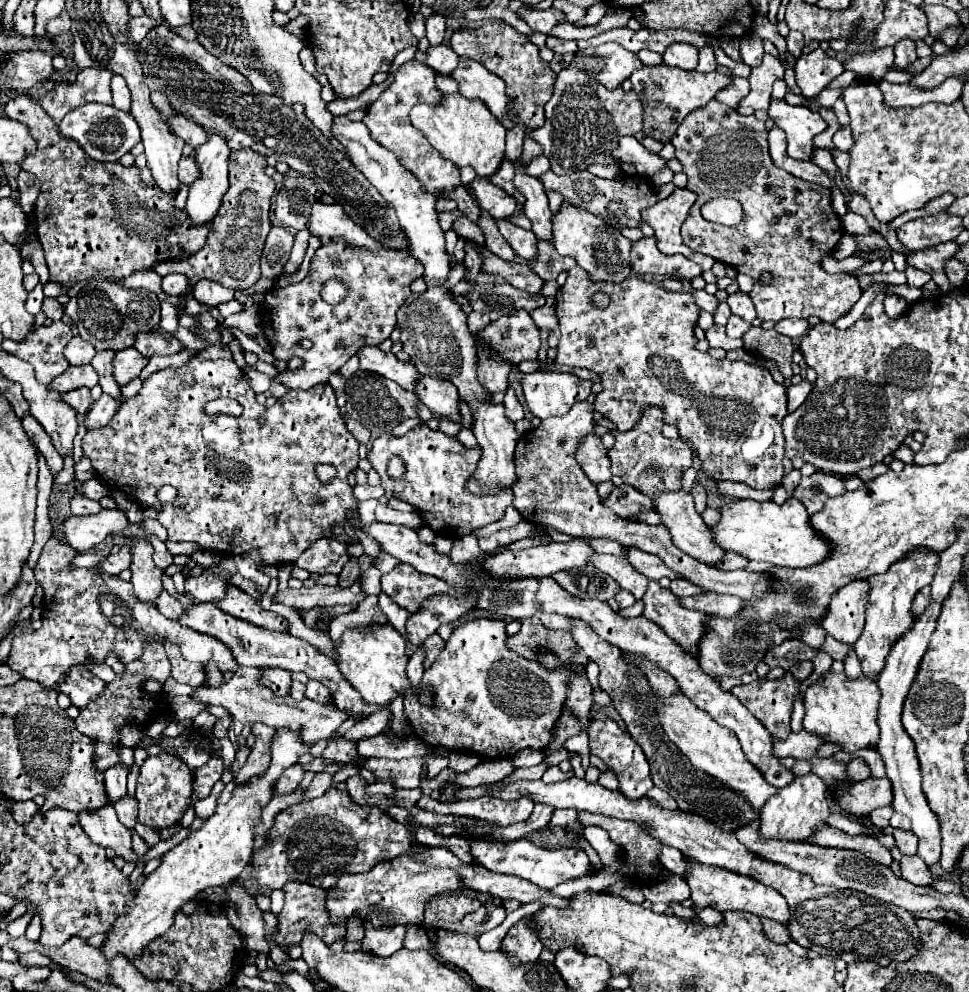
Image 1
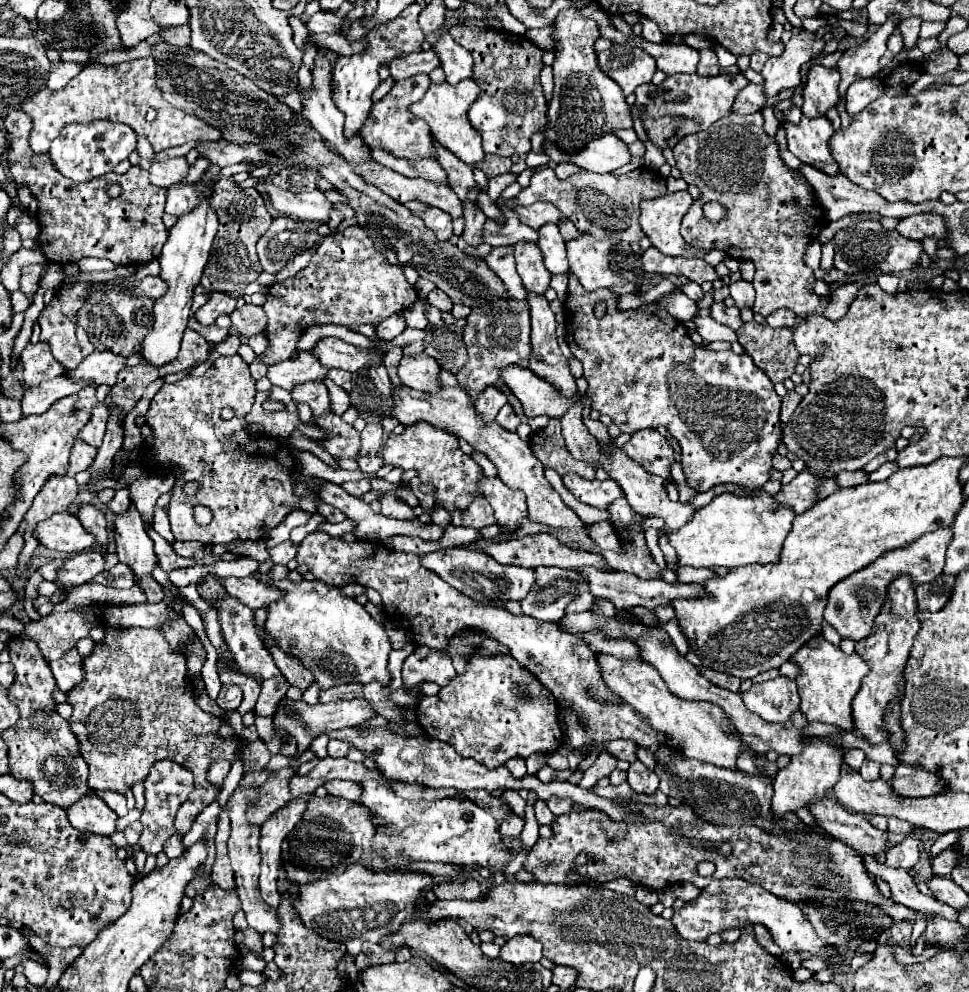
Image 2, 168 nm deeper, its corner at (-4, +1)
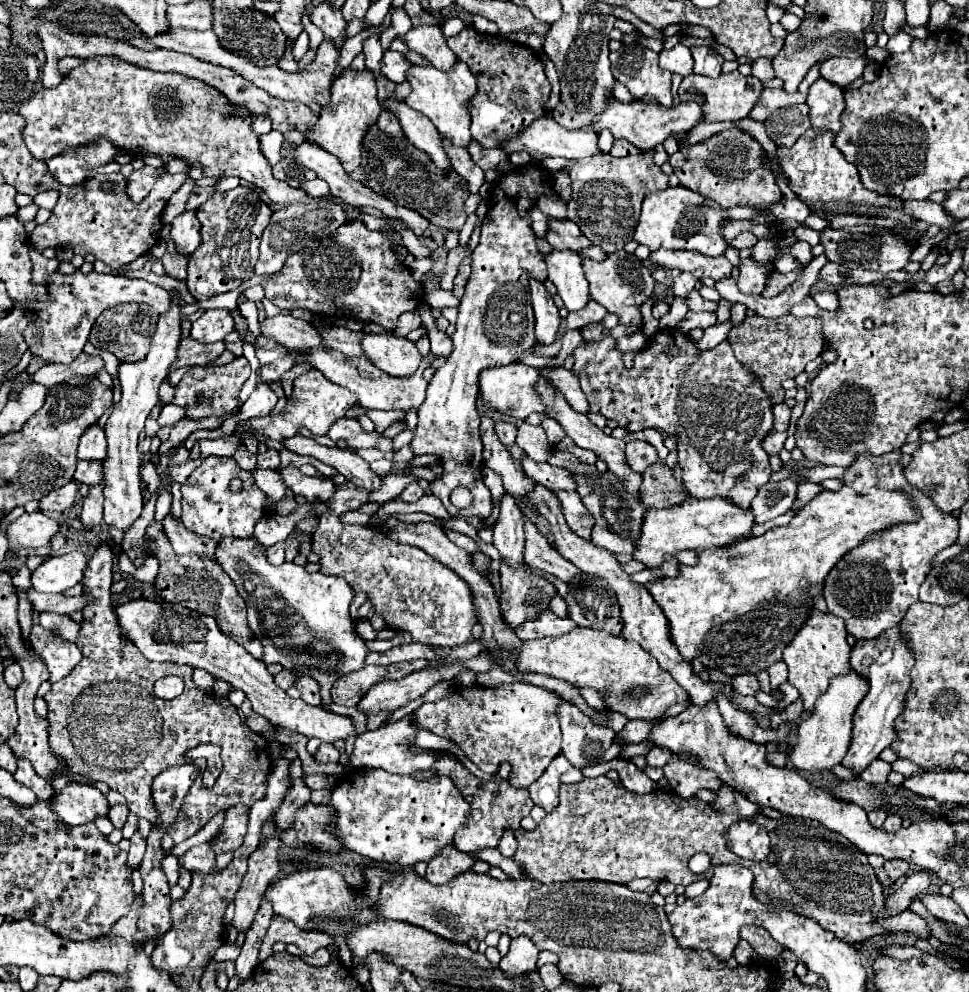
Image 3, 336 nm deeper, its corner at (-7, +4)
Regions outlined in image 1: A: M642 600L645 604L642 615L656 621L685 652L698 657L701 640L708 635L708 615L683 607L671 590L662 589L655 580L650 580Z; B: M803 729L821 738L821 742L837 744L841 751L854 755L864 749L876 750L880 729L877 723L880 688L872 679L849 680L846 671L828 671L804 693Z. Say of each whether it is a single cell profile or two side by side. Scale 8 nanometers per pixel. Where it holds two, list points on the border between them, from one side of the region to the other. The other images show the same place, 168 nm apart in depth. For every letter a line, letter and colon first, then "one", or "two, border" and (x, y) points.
A: one
B: one

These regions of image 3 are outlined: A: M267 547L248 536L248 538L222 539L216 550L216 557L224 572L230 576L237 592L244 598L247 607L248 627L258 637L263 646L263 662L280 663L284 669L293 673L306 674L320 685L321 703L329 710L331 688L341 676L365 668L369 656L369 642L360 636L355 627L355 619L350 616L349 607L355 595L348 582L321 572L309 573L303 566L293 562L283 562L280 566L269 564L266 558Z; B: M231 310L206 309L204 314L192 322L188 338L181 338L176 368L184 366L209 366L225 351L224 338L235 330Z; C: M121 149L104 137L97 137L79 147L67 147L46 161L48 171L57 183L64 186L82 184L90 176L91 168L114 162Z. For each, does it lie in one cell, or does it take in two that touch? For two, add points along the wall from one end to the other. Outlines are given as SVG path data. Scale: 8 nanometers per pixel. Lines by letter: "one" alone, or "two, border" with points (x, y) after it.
A: one
B: two, border (189, 336), (201, 343), (222, 341)
C: one

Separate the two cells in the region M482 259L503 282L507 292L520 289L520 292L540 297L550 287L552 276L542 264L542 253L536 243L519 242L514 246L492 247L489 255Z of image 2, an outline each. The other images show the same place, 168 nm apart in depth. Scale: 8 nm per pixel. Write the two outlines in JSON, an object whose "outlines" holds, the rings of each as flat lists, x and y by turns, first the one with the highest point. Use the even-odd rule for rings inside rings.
{"outlines":[[[515,243,514,257,517,274,525,286,525,293,534,297,544,296,550,287,552,276,542,264,542,253,536,243]],[[514,246,492,247,489,255,482,259,486,267,489,267,490,271,493,271,493,274,503,282,507,292,511,292,511,289,520,289,520,292,525,292,525,286,517,274]]]}

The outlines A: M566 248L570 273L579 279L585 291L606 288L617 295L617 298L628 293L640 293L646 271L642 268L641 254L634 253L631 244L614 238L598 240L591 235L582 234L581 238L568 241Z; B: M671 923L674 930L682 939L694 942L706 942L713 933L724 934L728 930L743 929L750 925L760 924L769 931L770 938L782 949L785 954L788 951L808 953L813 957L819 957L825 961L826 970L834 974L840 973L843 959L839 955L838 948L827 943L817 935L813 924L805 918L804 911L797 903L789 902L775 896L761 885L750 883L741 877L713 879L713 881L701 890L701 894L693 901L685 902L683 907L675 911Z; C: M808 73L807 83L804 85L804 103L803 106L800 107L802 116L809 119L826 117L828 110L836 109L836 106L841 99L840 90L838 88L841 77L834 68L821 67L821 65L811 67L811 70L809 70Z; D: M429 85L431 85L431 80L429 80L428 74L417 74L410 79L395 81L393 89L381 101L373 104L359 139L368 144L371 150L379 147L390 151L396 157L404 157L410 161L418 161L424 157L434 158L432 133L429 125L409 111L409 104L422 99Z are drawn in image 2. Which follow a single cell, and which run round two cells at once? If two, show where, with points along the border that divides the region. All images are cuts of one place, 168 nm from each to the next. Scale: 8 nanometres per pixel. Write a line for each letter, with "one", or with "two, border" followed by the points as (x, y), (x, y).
A: one
B: one
C: one
D: one

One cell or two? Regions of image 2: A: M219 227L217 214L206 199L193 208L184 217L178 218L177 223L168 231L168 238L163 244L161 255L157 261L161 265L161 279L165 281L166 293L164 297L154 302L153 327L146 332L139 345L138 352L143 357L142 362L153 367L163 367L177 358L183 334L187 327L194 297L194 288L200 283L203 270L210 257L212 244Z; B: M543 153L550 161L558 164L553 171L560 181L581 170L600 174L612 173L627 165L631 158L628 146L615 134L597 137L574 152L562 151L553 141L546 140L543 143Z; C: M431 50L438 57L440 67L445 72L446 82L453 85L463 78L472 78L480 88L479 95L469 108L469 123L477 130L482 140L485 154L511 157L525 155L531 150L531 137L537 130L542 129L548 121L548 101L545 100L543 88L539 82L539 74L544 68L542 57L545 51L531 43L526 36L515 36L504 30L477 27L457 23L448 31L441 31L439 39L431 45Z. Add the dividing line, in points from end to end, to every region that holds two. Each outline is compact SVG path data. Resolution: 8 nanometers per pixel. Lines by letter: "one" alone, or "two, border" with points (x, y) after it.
A: one
B: two, border (558, 164), (560, 162), (572, 162), (584, 169)
C: two, border (447, 32), (471, 57), (472, 77)

